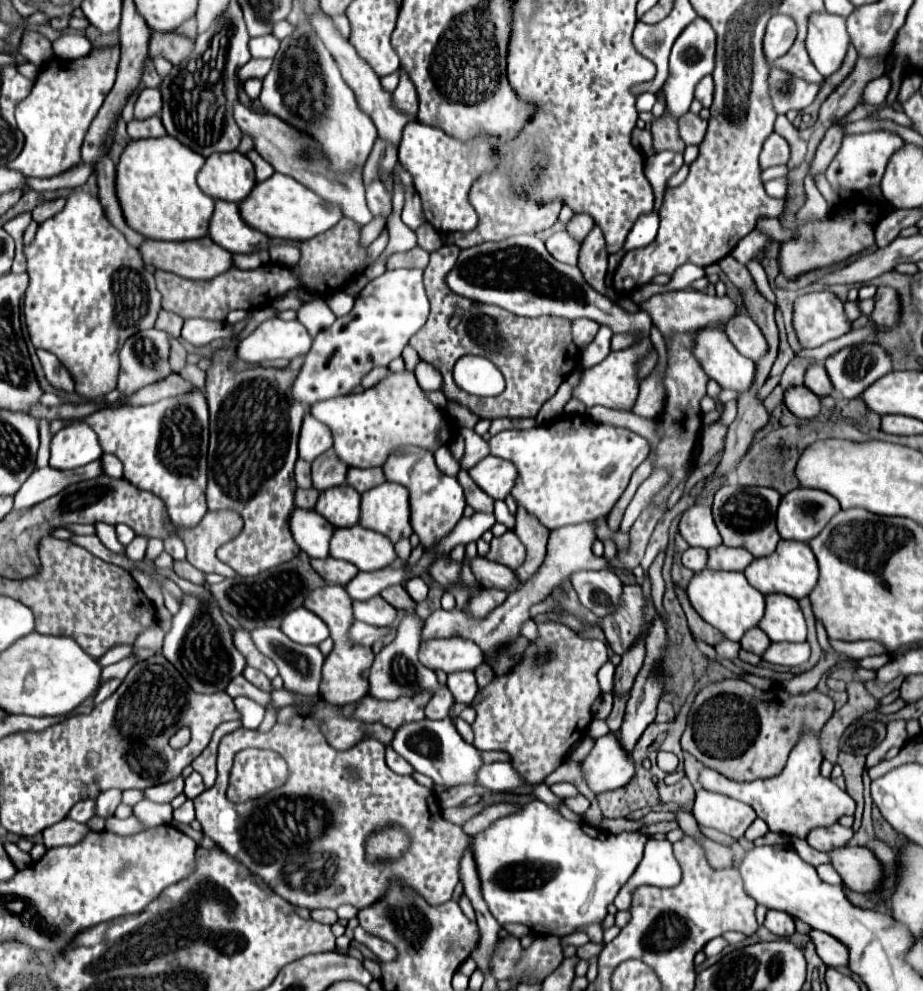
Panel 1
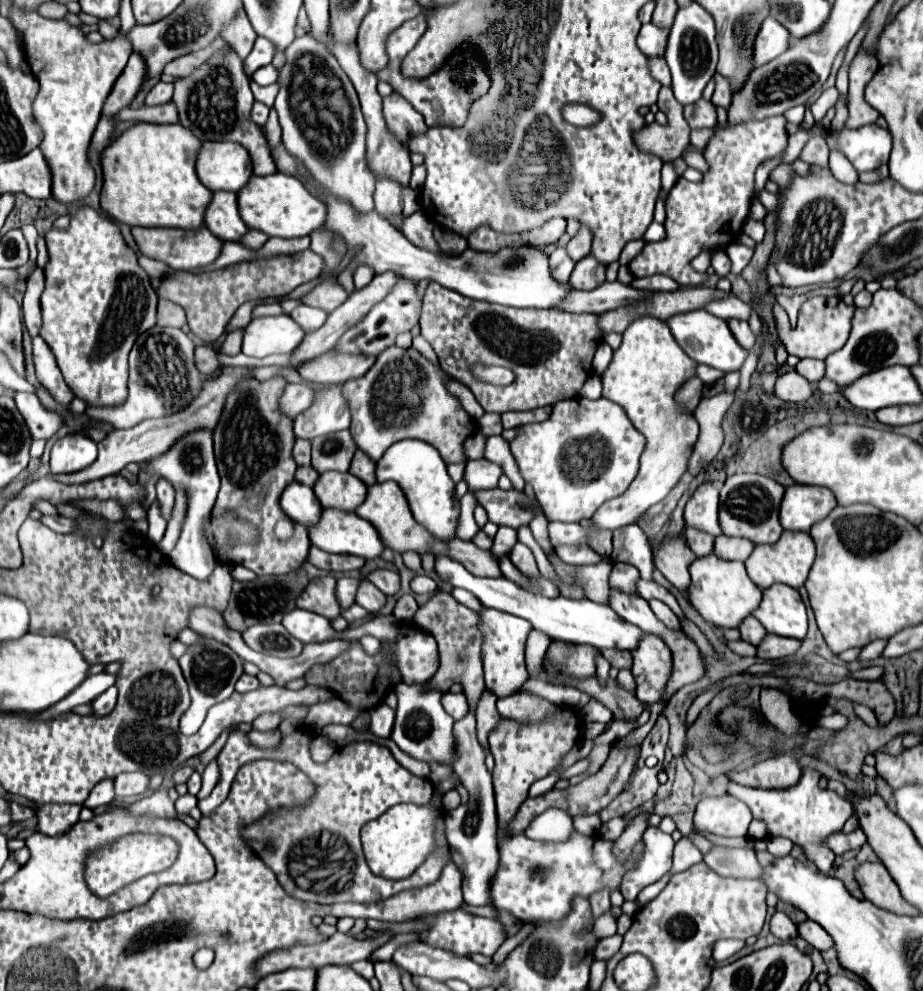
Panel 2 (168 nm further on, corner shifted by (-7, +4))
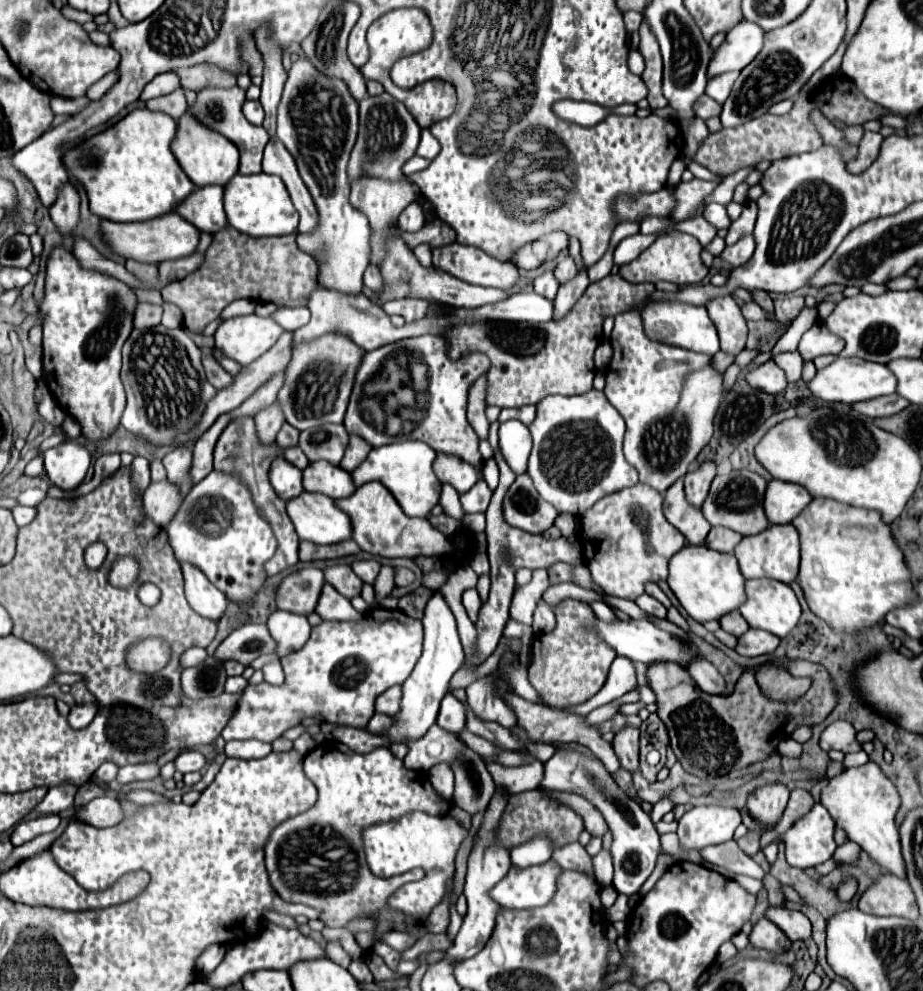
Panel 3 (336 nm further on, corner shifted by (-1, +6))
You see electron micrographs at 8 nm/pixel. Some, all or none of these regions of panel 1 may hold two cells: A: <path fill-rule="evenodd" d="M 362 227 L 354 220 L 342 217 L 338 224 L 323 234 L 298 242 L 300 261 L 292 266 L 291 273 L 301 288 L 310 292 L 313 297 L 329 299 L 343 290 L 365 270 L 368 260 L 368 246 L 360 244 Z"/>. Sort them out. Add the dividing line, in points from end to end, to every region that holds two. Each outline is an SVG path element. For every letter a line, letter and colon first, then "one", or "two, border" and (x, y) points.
A: one

